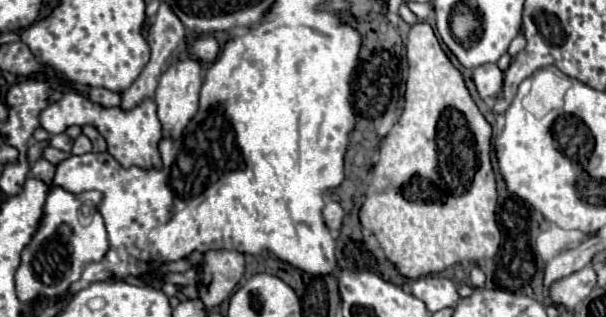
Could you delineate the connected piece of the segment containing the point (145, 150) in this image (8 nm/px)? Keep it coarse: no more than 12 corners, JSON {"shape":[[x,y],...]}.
{"shape":[[66,92],[40,114],[62,134],[94,126],[126,168],[158,168],[162,122],[152,98],[132,110]]}

